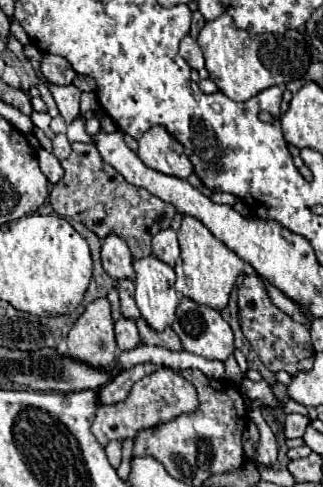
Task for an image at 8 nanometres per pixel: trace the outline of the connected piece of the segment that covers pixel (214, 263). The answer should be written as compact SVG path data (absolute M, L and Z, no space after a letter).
M185 215L181 229L177 231L179 235L179 247L181 247L181 259L175 265L175 273L177 273L177 281L175 281L175 289L183 295L189 297L197 303L209 305L213 309L223 309L229 301L229 293L231 287L234 287L235 279L239 273L255 273L253 267L243 261L239 255L235 255L233 251L229 251L219 239L215 239L211 235L211 231L195 217Z

